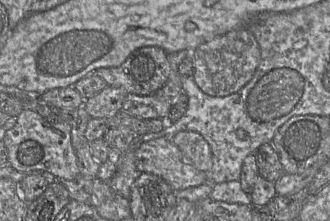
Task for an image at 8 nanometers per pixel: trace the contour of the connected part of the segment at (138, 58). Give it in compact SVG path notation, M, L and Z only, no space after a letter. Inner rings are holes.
M145 46L132 52L118 67L99 68L93 72L109 86L124 89L128 94L151 95L162 88L172 75L168 53L158 46Z

